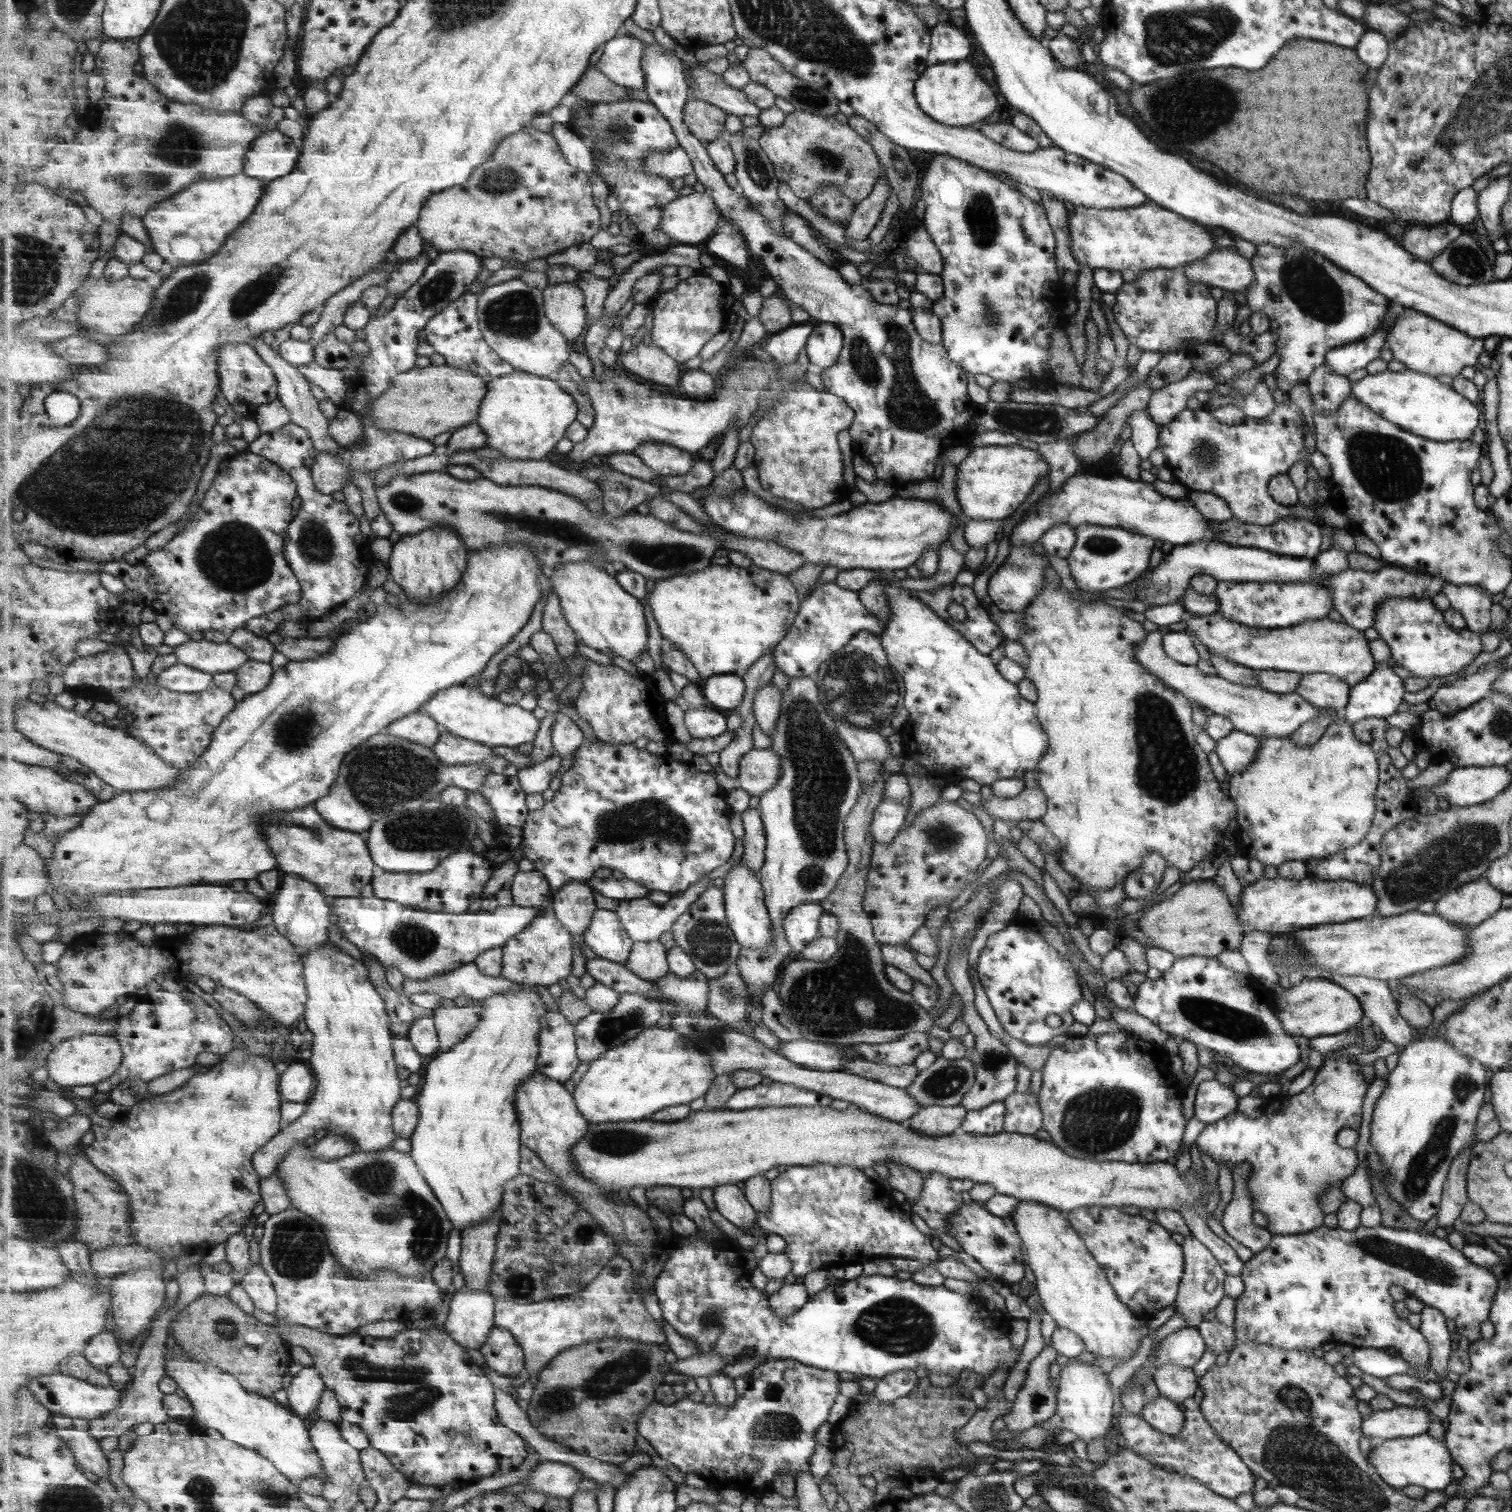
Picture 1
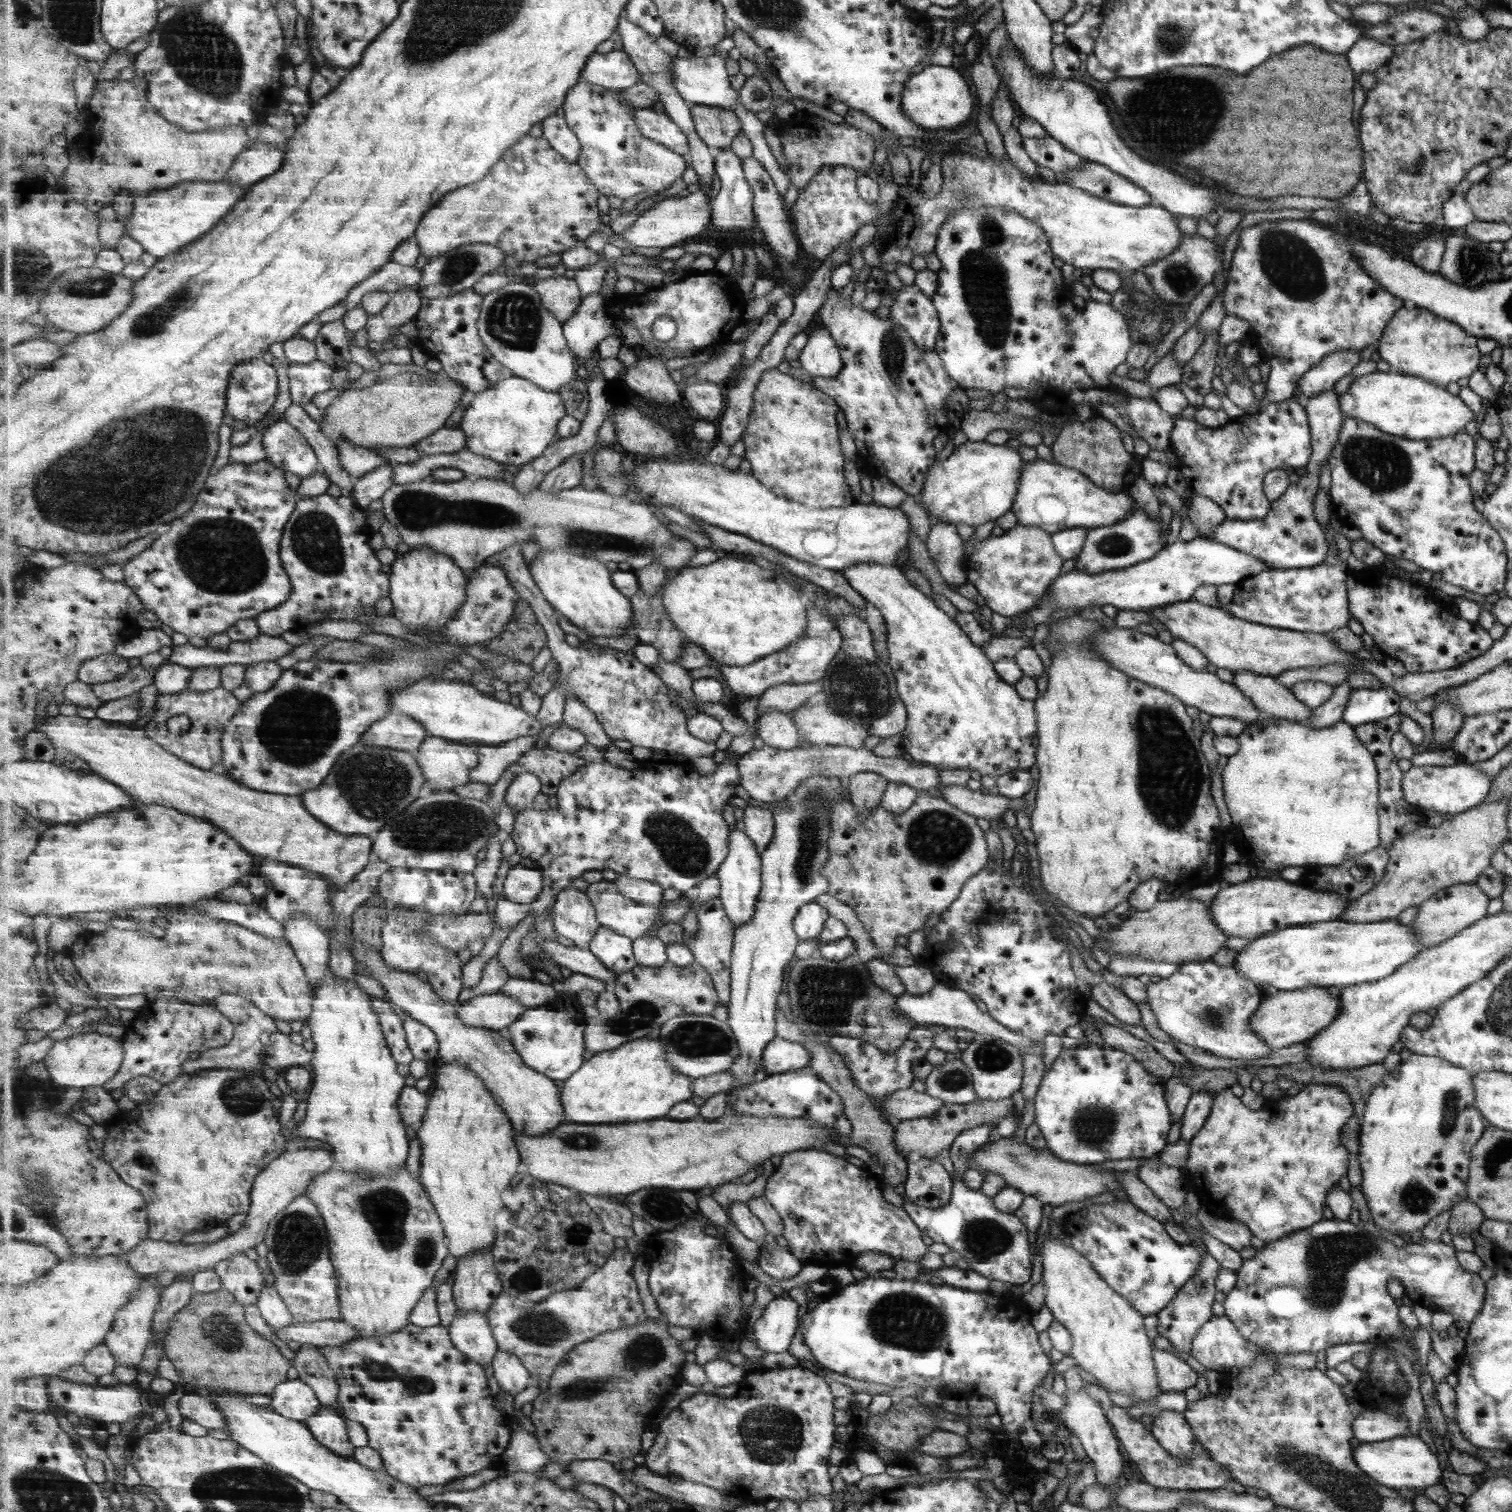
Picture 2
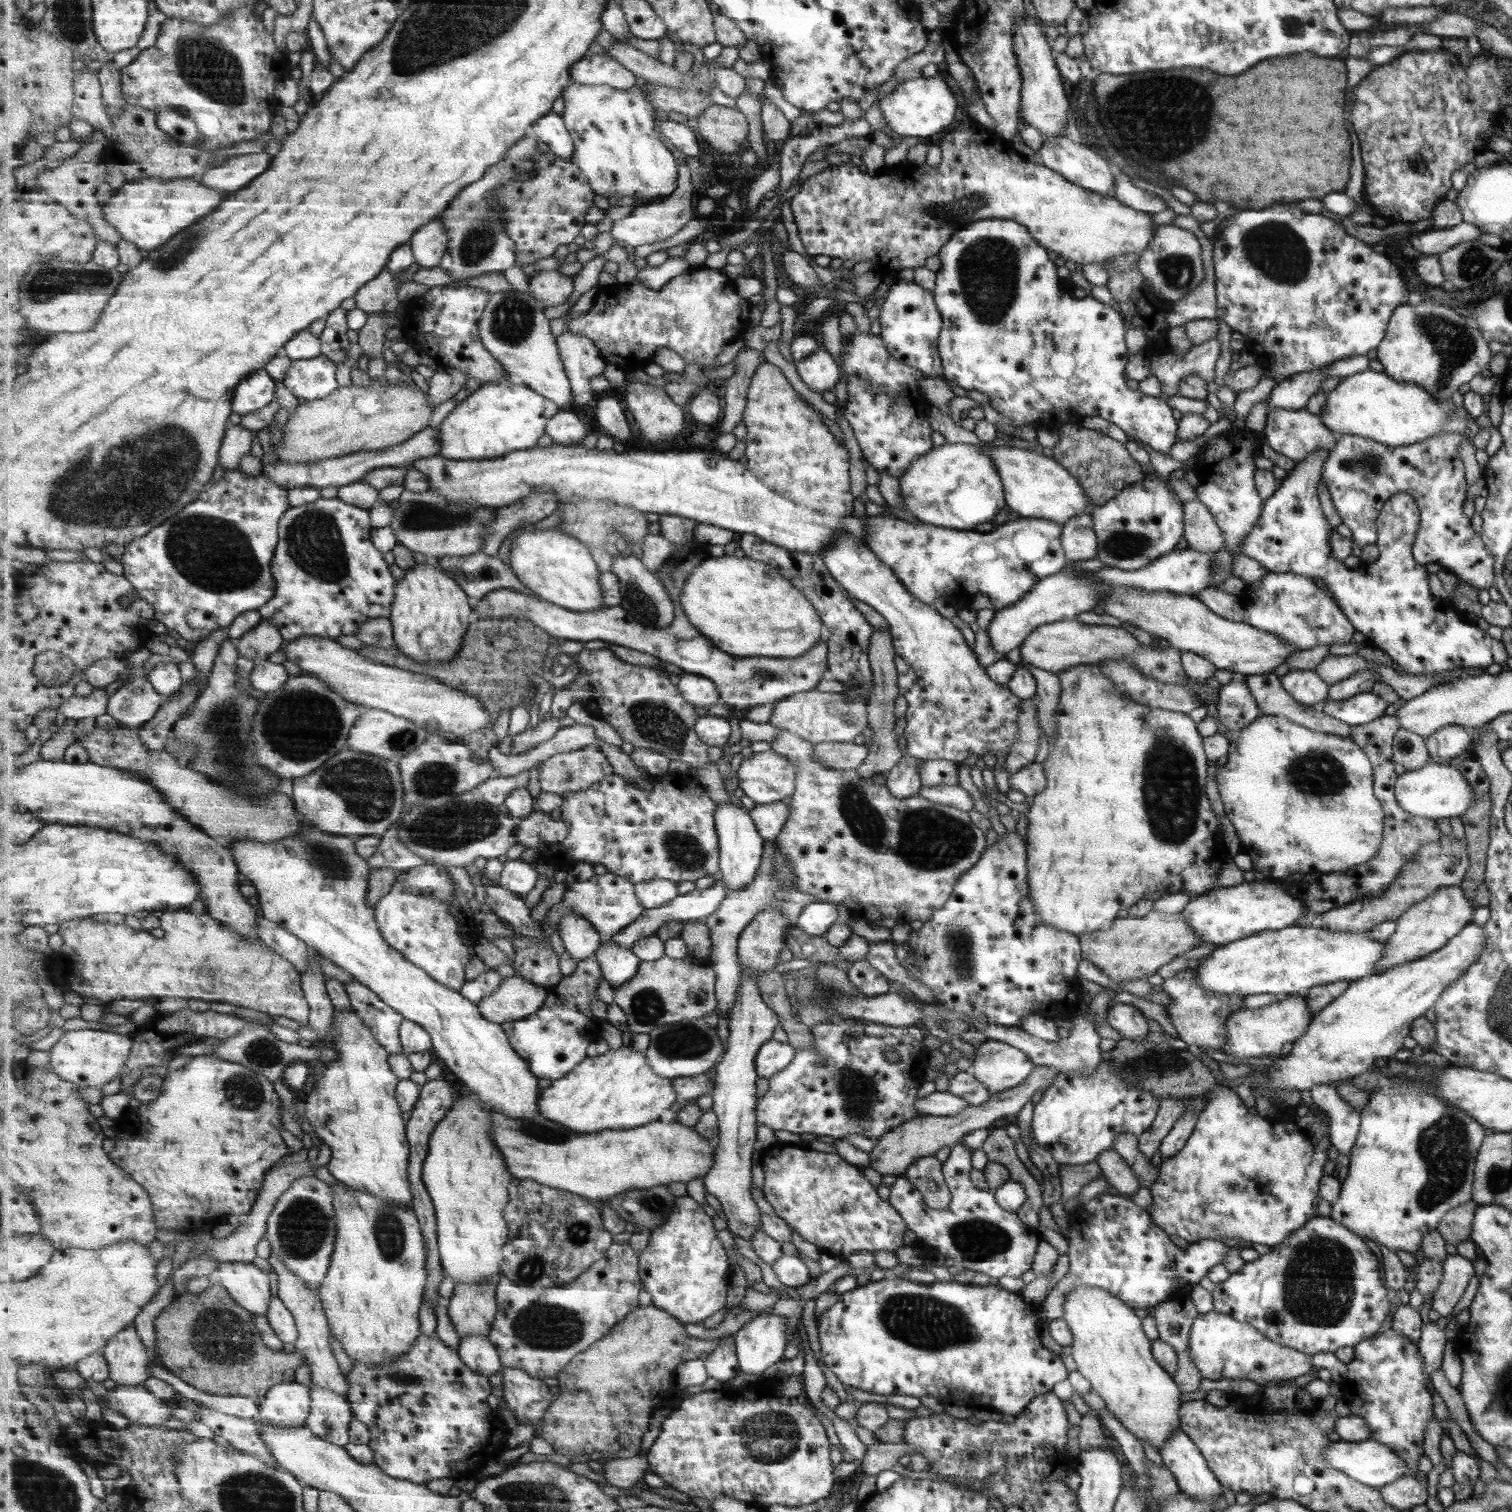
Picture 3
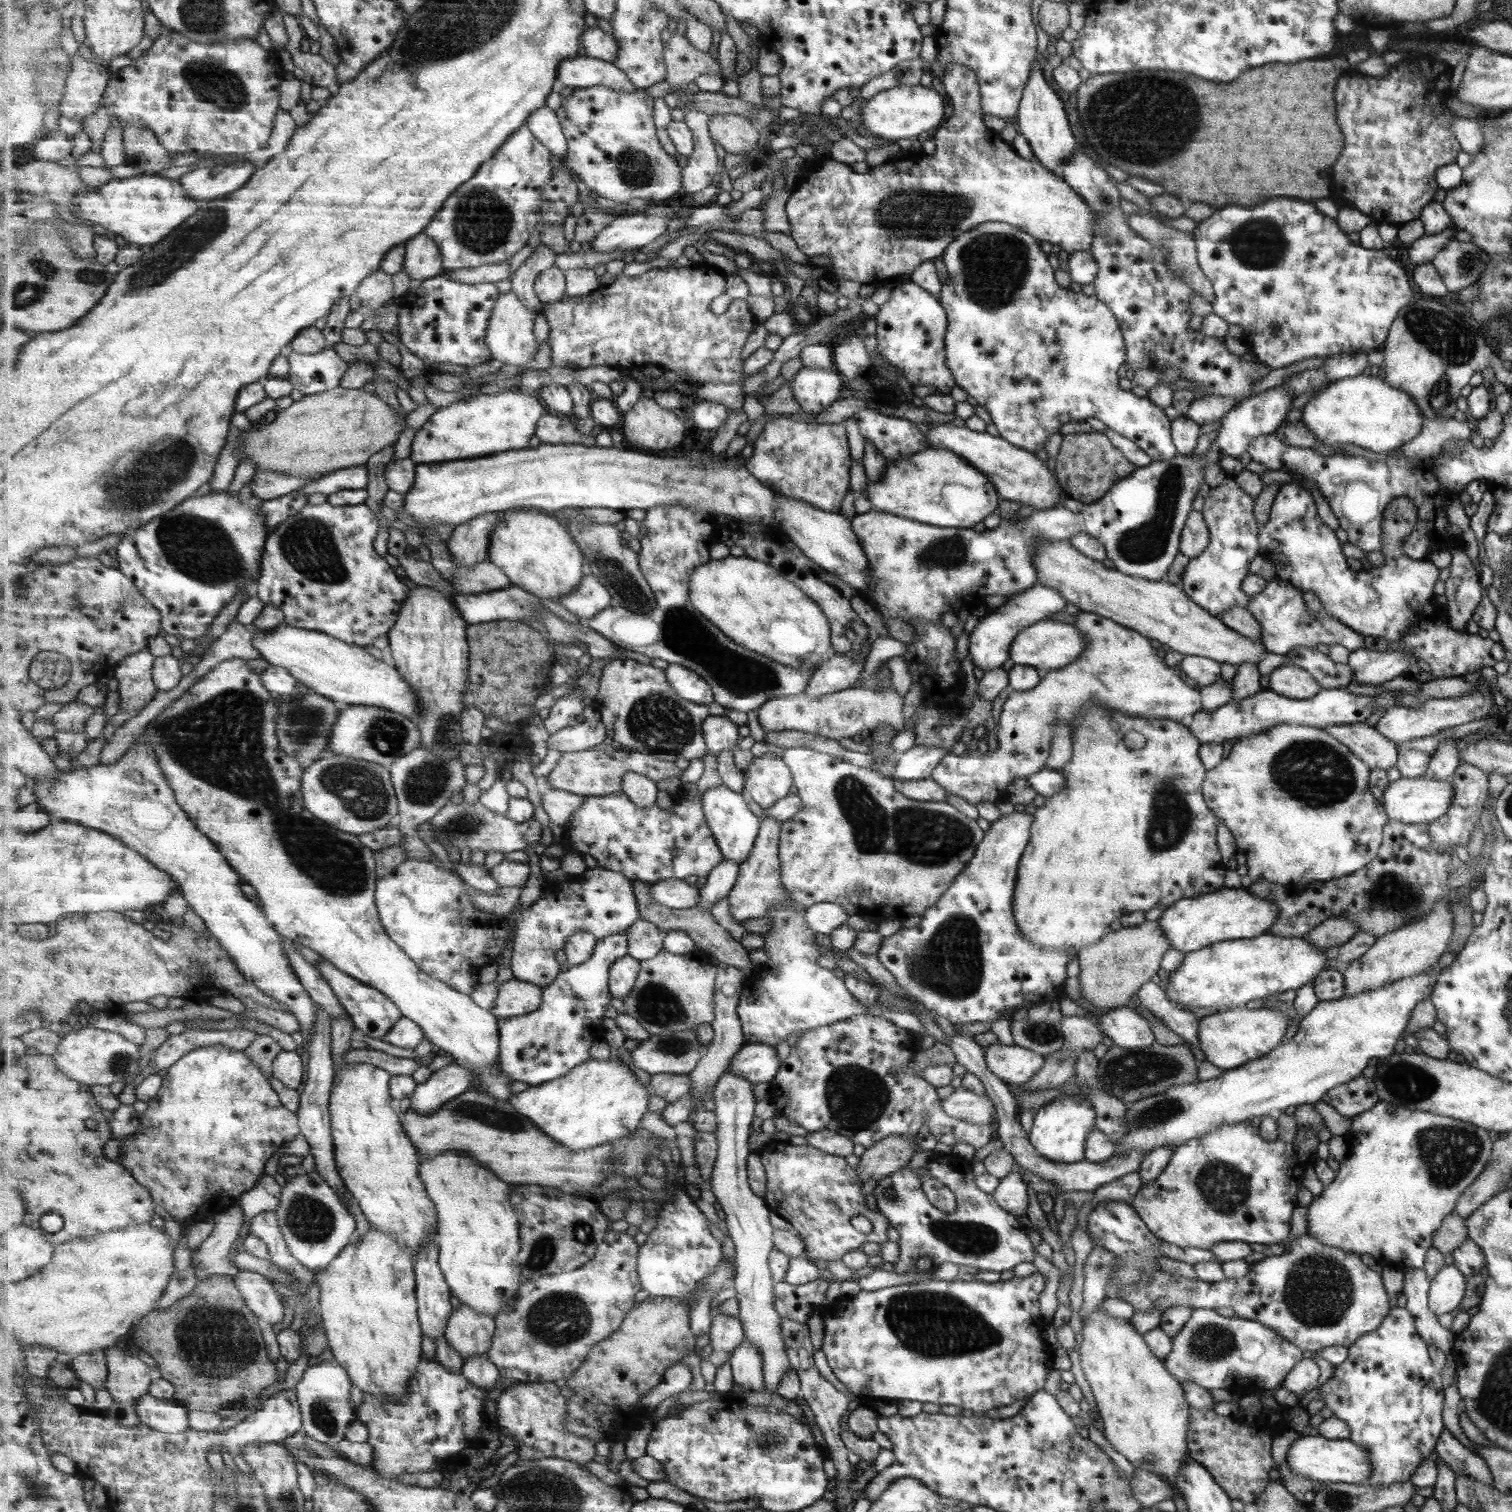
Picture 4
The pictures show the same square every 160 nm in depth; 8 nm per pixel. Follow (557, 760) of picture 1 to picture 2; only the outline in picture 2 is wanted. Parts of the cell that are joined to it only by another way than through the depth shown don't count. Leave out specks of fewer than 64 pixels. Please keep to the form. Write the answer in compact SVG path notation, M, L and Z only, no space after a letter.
M521 768L519 775L507 790L506 805L519 808L519 812L528 810L539 794L542 794L542 790L543 782L539 776Z

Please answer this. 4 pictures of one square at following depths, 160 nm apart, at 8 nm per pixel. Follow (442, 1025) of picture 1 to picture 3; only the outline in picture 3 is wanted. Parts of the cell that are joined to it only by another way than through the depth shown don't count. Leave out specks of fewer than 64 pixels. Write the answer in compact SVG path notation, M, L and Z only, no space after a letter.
M519 975L505 977L502 985L482 1000L478 1007L485 1018L503 1024L523 1020L545 1004L548 989L529 982Z

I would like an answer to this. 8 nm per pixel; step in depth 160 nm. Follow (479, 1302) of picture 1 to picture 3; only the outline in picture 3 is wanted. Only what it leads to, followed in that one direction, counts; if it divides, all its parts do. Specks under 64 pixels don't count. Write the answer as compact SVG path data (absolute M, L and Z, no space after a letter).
M466 1336L457 1351L463 1362L483 1377L491 1378L504 1370L497 1347L487 1336Z

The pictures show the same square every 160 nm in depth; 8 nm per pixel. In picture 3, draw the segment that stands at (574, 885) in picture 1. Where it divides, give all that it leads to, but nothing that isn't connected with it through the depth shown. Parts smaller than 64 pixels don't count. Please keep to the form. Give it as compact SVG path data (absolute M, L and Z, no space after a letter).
M569 911L562 920L559 934L565 950L577 962L597 956L604 940L594 924L575 911Z

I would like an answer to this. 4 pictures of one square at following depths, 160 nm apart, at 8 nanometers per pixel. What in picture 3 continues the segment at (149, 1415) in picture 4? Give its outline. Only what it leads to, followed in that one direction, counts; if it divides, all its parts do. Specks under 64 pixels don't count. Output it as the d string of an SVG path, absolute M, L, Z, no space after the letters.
M119 1385L109 1390L105 1398L109 1407L121 1411L138 1425L162 1427L173 1418L172 1408L164 1399L158 1399L143 1385Z

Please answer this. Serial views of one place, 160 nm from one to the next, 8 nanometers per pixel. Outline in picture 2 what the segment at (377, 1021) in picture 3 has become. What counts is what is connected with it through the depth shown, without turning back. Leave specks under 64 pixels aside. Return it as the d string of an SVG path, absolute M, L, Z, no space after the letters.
M370 995L374 1011L381 1018L382 1029L386 1034L387 1043L391 1053L398 1064L410 1065L414 1060L413 1051L409 1047L406 1035L406 1027L402 1015L393 1007L386 998Z

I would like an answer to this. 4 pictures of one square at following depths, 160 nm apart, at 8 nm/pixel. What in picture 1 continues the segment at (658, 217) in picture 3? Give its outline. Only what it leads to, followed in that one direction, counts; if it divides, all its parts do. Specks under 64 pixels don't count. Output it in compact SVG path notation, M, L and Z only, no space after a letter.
M705 190L679 196L663 211L660 230L679 245L704 247L716 234L723 214Z

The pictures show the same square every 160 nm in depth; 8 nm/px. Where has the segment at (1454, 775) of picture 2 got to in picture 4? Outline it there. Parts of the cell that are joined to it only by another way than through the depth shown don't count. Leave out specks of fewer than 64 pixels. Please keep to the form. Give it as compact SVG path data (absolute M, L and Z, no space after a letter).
M1425 776L1413 779L1399 778L1391 781L1379 797L1383 808L1386 808L1387 818L1405 825L1430 824L1450 809L1453 798L1454 788L1451 787L1451 780L1435 781L1425 779Z

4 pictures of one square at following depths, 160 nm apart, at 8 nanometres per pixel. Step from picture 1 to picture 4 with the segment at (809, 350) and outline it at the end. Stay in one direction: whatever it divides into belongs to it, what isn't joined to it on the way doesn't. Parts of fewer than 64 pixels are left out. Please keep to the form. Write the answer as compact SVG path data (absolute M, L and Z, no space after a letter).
M803 367L792 380L792 393L805 414L819 414L839 398L841 384L834 369Z

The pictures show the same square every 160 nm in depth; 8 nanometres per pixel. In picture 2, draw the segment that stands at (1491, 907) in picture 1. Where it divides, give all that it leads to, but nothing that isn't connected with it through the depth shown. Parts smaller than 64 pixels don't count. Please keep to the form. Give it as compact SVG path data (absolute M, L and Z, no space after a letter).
M1474 883L1451 885L1446 889L1437 890L1432 897L1423 901L1417 907L1417 913L1414 914L1410 926L1413 927L1414 934L1417 934L1422 948L1433 948L1487 916L1485 911L1489 901L1487 894L1479 890Z

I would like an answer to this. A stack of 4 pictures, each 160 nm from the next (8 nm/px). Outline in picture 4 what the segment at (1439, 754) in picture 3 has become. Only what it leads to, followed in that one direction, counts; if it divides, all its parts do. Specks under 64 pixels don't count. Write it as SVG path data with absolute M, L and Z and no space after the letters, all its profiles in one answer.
M1446 738L1437 745L1431 756L1431 761L1429 761L1428 768L1425 770L1425 779L1447 781L1452 777L1460 763L1456 751L1456 742L1458 740L1459 738Z

